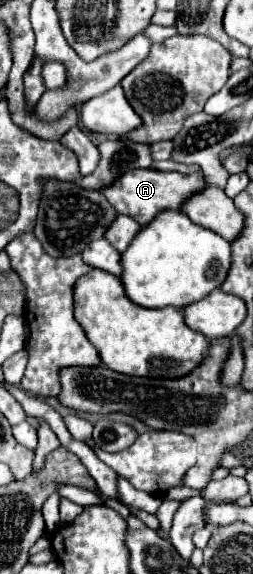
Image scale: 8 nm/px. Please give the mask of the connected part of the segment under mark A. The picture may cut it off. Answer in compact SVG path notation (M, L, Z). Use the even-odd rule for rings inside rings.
M134 169L134 171L126 171L126 175L120 175L120 179L116 183L112 183L110 187L102 187L102 195L106 197L106 201L122 215L130 215L132 219L138 219L140 225L148 225L156 213L164 211L164 209L180 209L182 203L202 191L206 187L204 183L204 175L202 173L194 173L194 175L180 175L180 173L168 173L168 171L156 171L156 169Z

